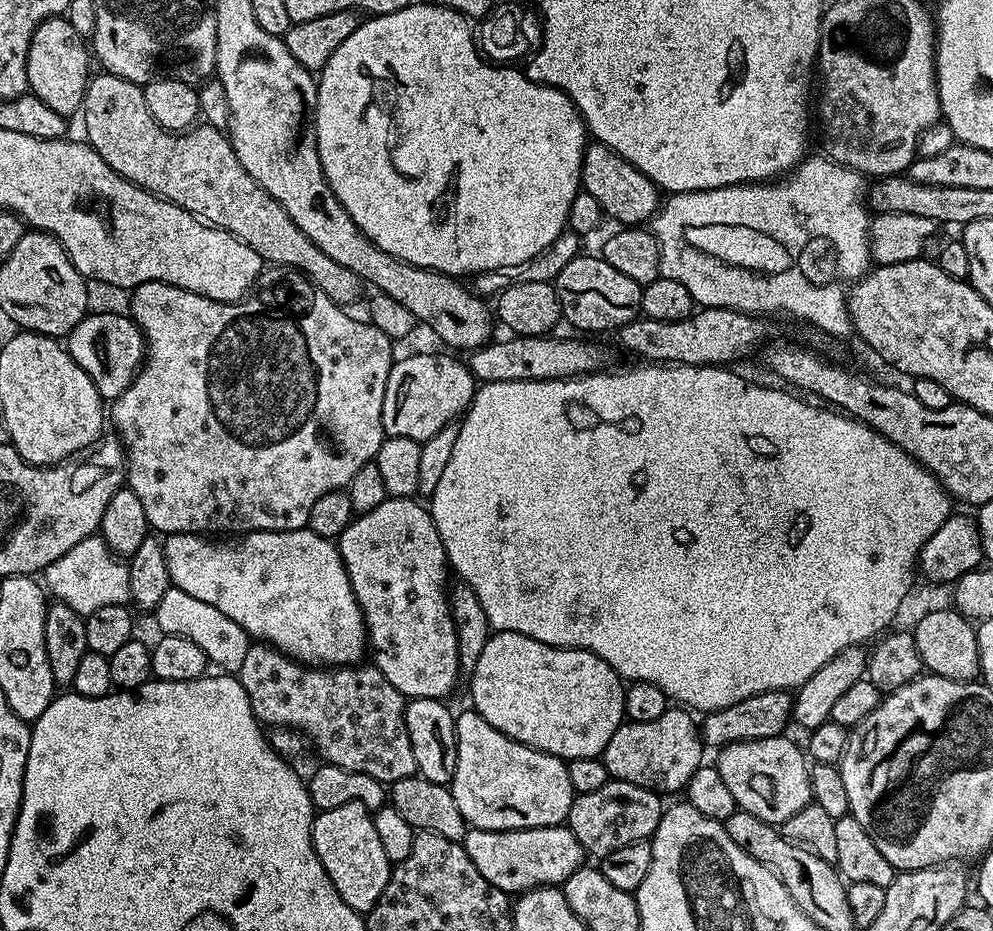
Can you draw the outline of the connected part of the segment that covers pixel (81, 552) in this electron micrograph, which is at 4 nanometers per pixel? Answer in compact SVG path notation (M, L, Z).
M93 534L82 538L78 546L70 546L62 558L50 562L42 573L42 584L57 601L80 616L94 614L102 606L128 604L131 601L128 565L115 552L111 552L103 536Z

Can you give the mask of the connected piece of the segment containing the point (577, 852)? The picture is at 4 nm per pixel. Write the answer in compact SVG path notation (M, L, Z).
M559 824L505 832L469 827L462 843L466 854L470 854L470 862L478 866L478 874L482 874L490 886L498 886L498 890L509 894L528 892L531 888L563 886L574 870L586 864L586 853L578 838L574 838L567 826Z

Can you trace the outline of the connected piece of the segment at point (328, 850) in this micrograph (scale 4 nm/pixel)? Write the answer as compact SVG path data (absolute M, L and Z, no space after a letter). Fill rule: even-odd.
M346 802L335 810L316 812L312 817L312 845L326 870L334 890L342 894L342 902L354 911L366 914L382 898L386 882L393 870L393 863L382 850L378 830L374 830L373 813L362 802Z

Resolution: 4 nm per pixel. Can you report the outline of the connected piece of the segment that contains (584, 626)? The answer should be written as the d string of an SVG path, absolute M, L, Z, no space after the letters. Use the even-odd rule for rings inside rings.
M644 362L644 363L641 363L641 364L640 364L640 365L639 365L639 366L640 366L640 367L641 367L641 368L628 368L628 369L626 369L626 370L625 370L625 372L608 372L608 371L609 371L609 370L601 370L601 371L598 371L598 372L589 372L589 373L588 373L588 375L587 375L587 376L574 376L574 377L572 377L572 379L571 379L571 381L570 381L570 382L521 382L521 383L519 383L519 384L503 384L503 383L502 383L502 382L490 382L490 383L489 383L489 384L485 384L485 383L481 383L481 384L480 384L480 385L479 385L479 387L477 387L477 389L476 389L476 396L475 396L475 398L473 398L473 400L472 400L472 404L471 404L471 406L469 406L469 407L468 407L468 411L467 411L467 412L465 412L465 413L464 413L464 415L463 415L463 417L462 417L462 419L461 419L461 420L460 420L460 421L459 421L459 426L460 426L460 429L459 429L459 430L458 430L458 442L454 442L454 451L453 451L453 452L452 452L452 453L451 453L451 455L450 455L450 462L448 462L448 463L447 463L447 465L446 465L446 470L444 470L444 471L443 471L443 475L442 475L442 477L440 477L440 479L439 479L439 480L438 480L438 486L437 486L437 489L436 489L436 490L434 490L434 491L433 491L433 492L432 492L432 493L431 493L431 495L430 495L430 501L432 501L432 504L431 504L431 503L430 503L430 511L431 511L431 513L432 513L432 521L433 521L433 522L434 522L434 526L435 526L435 527L436 527L436 529L437 529L437 530L438 530L438 534L439 534L439 535L440 535L440 537L441 537L441 538L442 538L442 546L443 546L443 547L444 547L444 549L445 549L445 550L446 550L446 554L447 554L447 555L448 555L448 562L449 562L449 565L450 565L450 568L451 568L451 571L452 571L452 572L453 572L453 573L455 573L455 575L456 575L456 572L457 572L457 574L458 574L458 575L460 575L460 576L457 576L457 577L459 577L459 579L460 579L460 580L461 580L461 581L463 581L463 583L465 583L465 584L468 584L468 585L469 585L469 586L470 586L470 590L474 590L474 594L478 594L478 602L479 602L479 603L480 603L480 607L479 607L479 611L480 611L480 612L481 612L481 613L482 613L482 615L483 615L483 617L484 617L484 619L485 619L485 620L487 620L487 622L488 622L488 626L489 626L489 629L491 629L491 631L492 631L492 632L517 632L517 633L518 633L518 634L526 634L526 635L527 635L527 636L529 636L529 637L530 637L530 638L534 638L534 639L535 639L535 640L537 640L537 641L538 641L538 642L546 642L546 643L547 643L547 644L549 644L549 645L550 645L550 646L554 646L554 647L555 647L555 648L581 648L581 649L582 649L582 650L586 650L586 651L587 651L587 652L593 652L593 653L594 653L594 654L595 654L595 655L596 655L596 656L597 656L597 657L598 657L598 658L602 658L602 659L603 659L603 660L605 660L605 661L606 661L606 663L608 663L608 665L610 665L610 666L611 666L611 668L612 668L612 669L613 669L613 670L615 670L615 672L616 672L616 673L617 673L617 674L618 674L618 675L619 675L619 676L620 676L620 678L621 678L621 680L623 680L623 681L625 681L625 682L635 682L635 681L637 681L637 680L641 680L641 681L642 681L642 682L650 682L650 683L651 683L651 684L653 684L653 685L654 685L654 686L658 686L658 690L662 690L662 691L663 691L663 692L664 692L664 693L666 693L666 695L668 695L668 699L669 699L669 701L672 701L672 702L675 702L675 703L676 703L676 704L677 704L677 705L680 705L680 706L683 706L683 707L684 707L684 708L685 708L685 709L688 709L688 710L691 710L691 711L692 711L692 712L693 712L693 713L696 713L696 714L707 714L707 713L709 713L709 712L713 712L713 711L714 711L714 710L722 710L722 709L723 709L723 708L725 708L725 707L726 707L726 706L734 706L734 702L742 702L742 698L750 698L750 697L751 697L751 696L753 696L753 695L754 695L754 694L762 694L762 693L763 693L763 692L765 692L765 691L766 691L766 690L795 690L795 689L798 689L798 688L800 688L800 687L802 687L802 685L803 685L803 684L804 684L804 683L805 683L805 682L806 682L806 678L810 678L810 674L815 674L815 672L816 672L816 671L817 671L817 670L822 670L822 666L826 666L826 662L830 662L830 658L834 658L834 657L835 657L835 656L836 656L836 655L837 655L837 654L839 654L839 653L840 653L840 652L841 652L841 651L842 651L842 650L846 650L846 649L847 649L847 648L849 648L849 647L850 647L850 646L854 646L854 645L855 645L855 644L859 644L859 645L861 645L861 646L864 646L864 645L867 645L867 644L868 644L868 643L869 643L869 642L872 642L872 641L875 641L875 640L876 640L876 639L877 639L877 637L879 637L879 636L880 636L880 635L881 635L881 633L883 633L883 632L884 632L884 631L885 631L885 629L887 629L887 628L888 628L888 627L889 627L889 625L888 625L888 626L887 626L887 624L888 624L888 623L890 623L890 622L891 622L891 620L892 620L892 619L894 619L894 618L895 618L895 616L896 616L896 615L898 615L898 614L899 614L899 612L900 612L900 607L902 607L902 606L903 606L903 604L904 604L904 599L906 599L906 598L907 598L907 596L908 596L908 591L910 591L910 590L911 590L911 588L912 588L912 572L913 572L913 576L914 576L914 573L915 573L915 572L916 572L916 571L917 571L917 568L918 568L918 557L919 557L919 554L920 554L920 551L921 551L921 550L922 550L922 546L923 546L923 545L924 545L924 543L925 543L925 542L926 542L926 541L927 541L927 540L928 540L928 539L929 539L929 538L930 538L930 534L934 534L934 530L938 530L938 526L942 526L942 522L946 522L946 518L947 518L947 517L948 517L948 516L949 516L949 514L950 514L950 513L951 513L951 512L952 512L952 511L953 511L953 508L952 508L952 504L953 504L953 501L952 501L952 500L951 500L951 499L950 499L950 497L949 497L949 495L948 495L948 493L947 493L947 492L945 492L945 490L944 490L944 488L943 488L943 487L942 487L942 486L941 486L941 484L939 484L939 482L937 482L937 481L936 481L936 477L935 477L935 476L933 476L933 475L932 475L932 473L930 473L930 472L928 472L928 471L927 471L927 469L925 469L925 468L923 468L923 466L922 466L922 465L920 465L920 463L919 463L919 462L917 462L917 460L916 460L916 459L915 459L915 458L914 458L914 457L913 457L913 456L911 456L911 455L910 455L910 454L906 454L906 453L905 453L905 452L903 452L903 451L902 451L902 449L900 449L900 448L899 448L899 447L898 447L898 446L894 446L894 442L890 442L890 441L889 441L889 440L887 440L887 438L886 438L886 437L885 437L885 436L883 436L883 435L882 435L882 434L878 434L878 433L877 433L877 432L876 432L876 431L875 431L875 430L873 430L873 429L872 429L872 428L871 428L871 427L870 427L870 426L866 426L866 425L865 425L865 424L863 424L863 423L862 423L862 422L861 422L861 421L860 421L860 420L857 420L857 419L855 419L855 418L853 418L853 417L851 417L851 416L849 416L849 415L847 415L847 414L841 414L841 413L840 413L840 412L839 412L839 411L836 411L836 410L833 410L833 409L832 409L832 408L831 408L831 407L828 407L828 406L821 406L821 405L820 405L820 404L819 404L819 403L816 403L816 402L809 402L809 401L808 401L808 400L807 400L807 399L804 399L804 398L801 398L801 397L800 397L800 396L799 396L799 395L796 395L796 394L793 394L793 393L792 393L792 392L791 392L791 391L788 391L788 390L785 390L785 389L784 389L784 388L783 388L783 387L780 387L780 388L781 388L781 389L780 389L780 388L767 388L767 386L766 386L766 385L764 385L764 384L755 384L755 382L754 382L754 381L752 381L752 380L747 380L747 378L746 378L746 377L744 377L744 376L739 376L739 374L738 374L738 373L736 373L736 372L731 372L731 371L732 371L732 370L733 370L733 369L732 369L732 368L731 368L731 367L728 367L728 366L697 366L697 365L695 365L695 364L669 364L669 365L667 365L667 366L665 366L665 365L664 365L664 364L663 364L663 363L660 363L660 362Z

